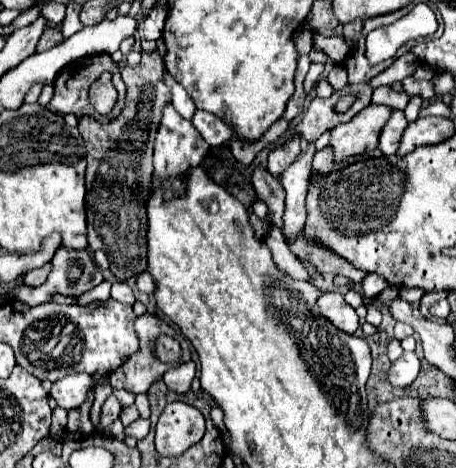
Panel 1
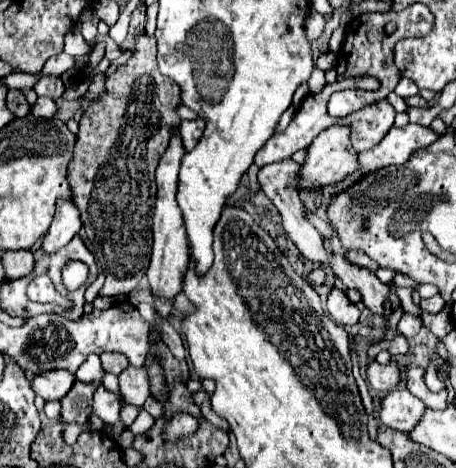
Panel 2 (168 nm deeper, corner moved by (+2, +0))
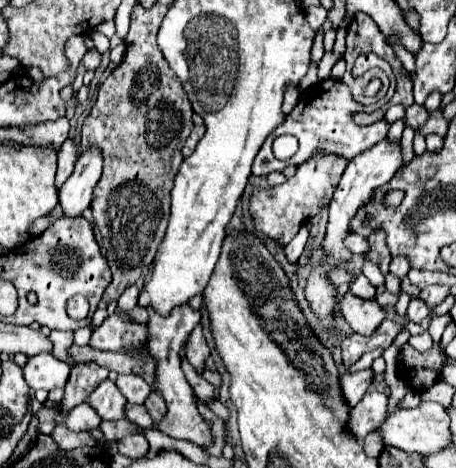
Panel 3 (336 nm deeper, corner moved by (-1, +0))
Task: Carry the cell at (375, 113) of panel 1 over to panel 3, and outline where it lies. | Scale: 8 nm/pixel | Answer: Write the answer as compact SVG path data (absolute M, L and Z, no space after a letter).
M313 155L307 163L299 165L297 173L291 179L287 179L283 185L255 189L251 195L251 215L253 215L255 227L267 237L275 239L277 243L283 243L283 245L289 243L307 219L311 219L325 205L329 205L347 163L349 161L339 159L339 155Z

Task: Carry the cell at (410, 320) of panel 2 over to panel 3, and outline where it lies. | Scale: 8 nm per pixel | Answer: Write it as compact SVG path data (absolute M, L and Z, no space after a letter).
M413 299L409 303L409 309L407 309L407 319L409 321L413 321L413 323L419 325L427 315L429 315L429 307L421 299Z

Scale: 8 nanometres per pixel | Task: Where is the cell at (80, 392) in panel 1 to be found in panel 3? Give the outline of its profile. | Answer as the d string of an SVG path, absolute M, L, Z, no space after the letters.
M39 353L29 357L27 365L23 367L23 375L25 381L29 383L29 387L33 391L37 389L63 389L67 383L67 375L69 375L71 367L55 357L51 357L49 353Z

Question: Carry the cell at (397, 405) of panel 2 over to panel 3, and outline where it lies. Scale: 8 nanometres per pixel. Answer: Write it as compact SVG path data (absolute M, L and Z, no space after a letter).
M369 391L349 413L349 431L363 441L363 437L379 427L389 415L389 395Z

